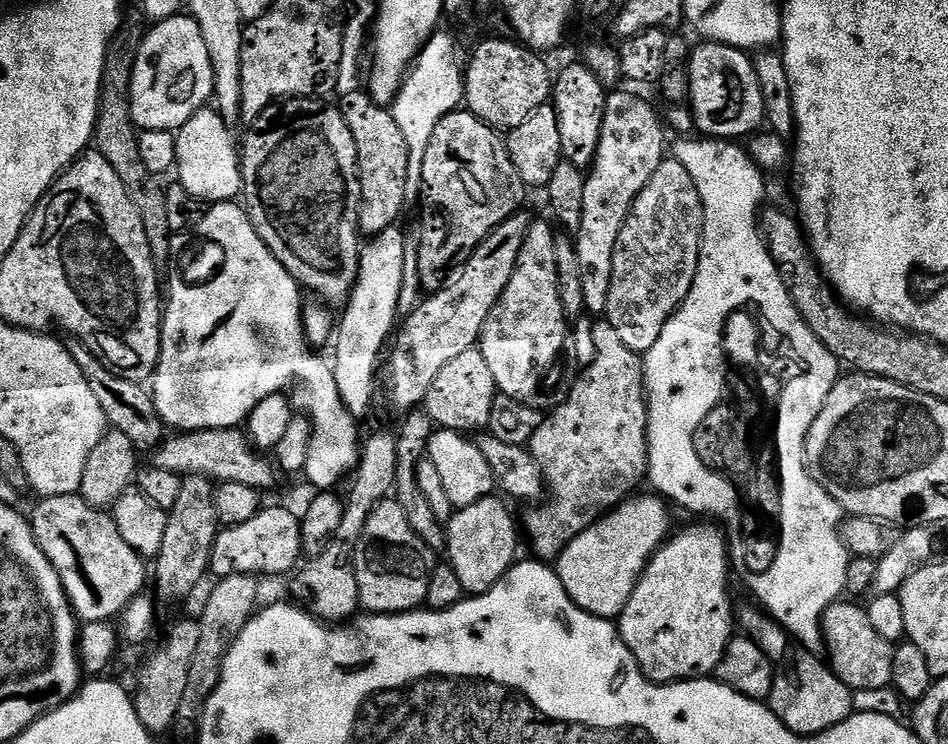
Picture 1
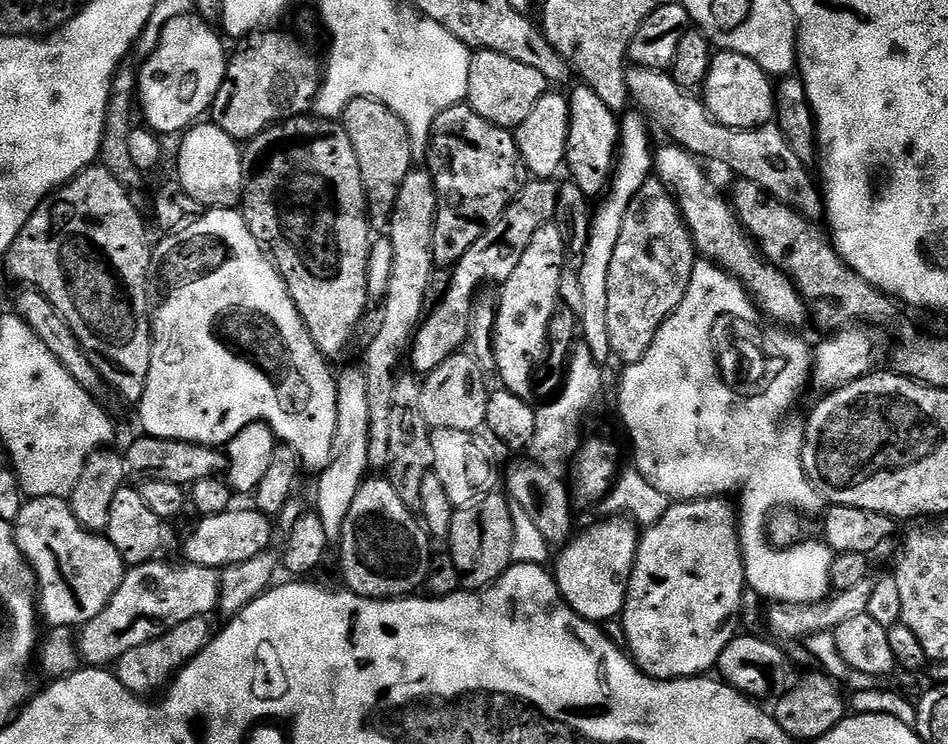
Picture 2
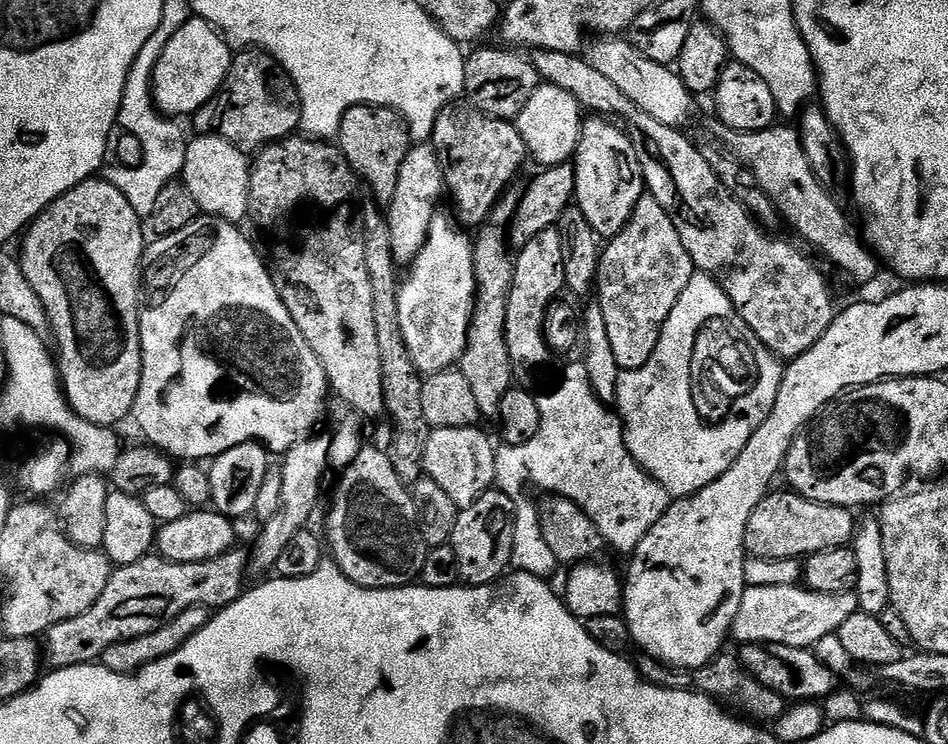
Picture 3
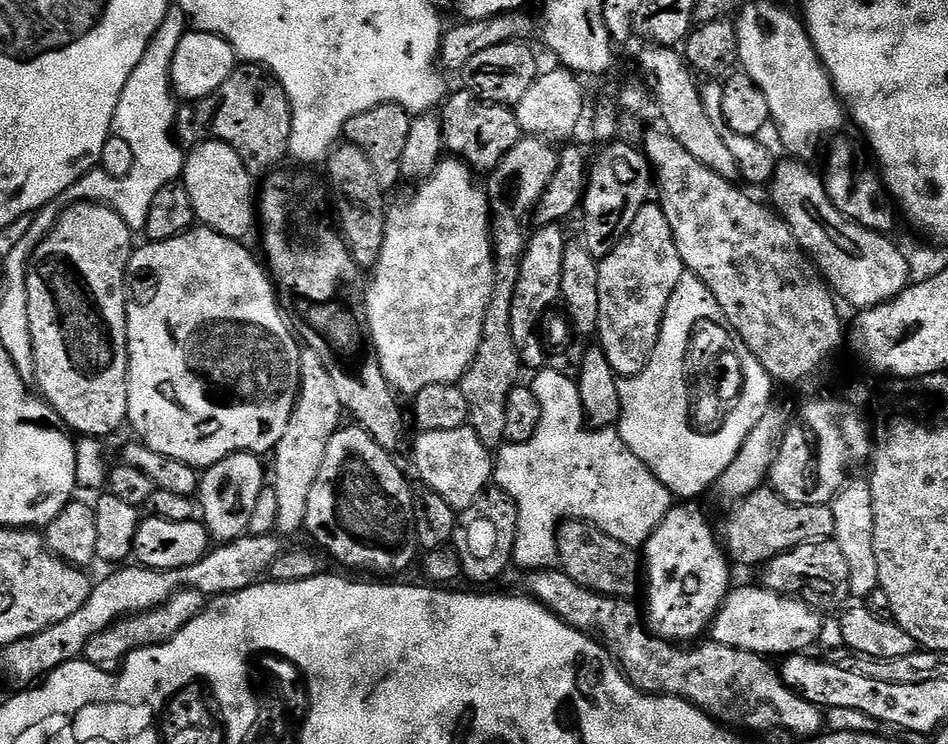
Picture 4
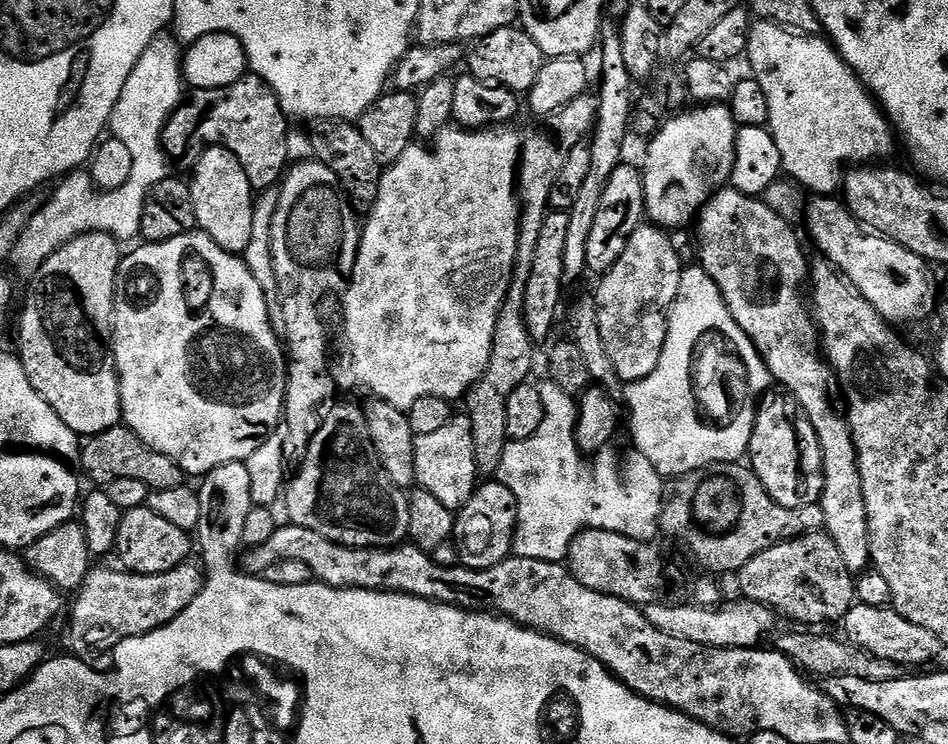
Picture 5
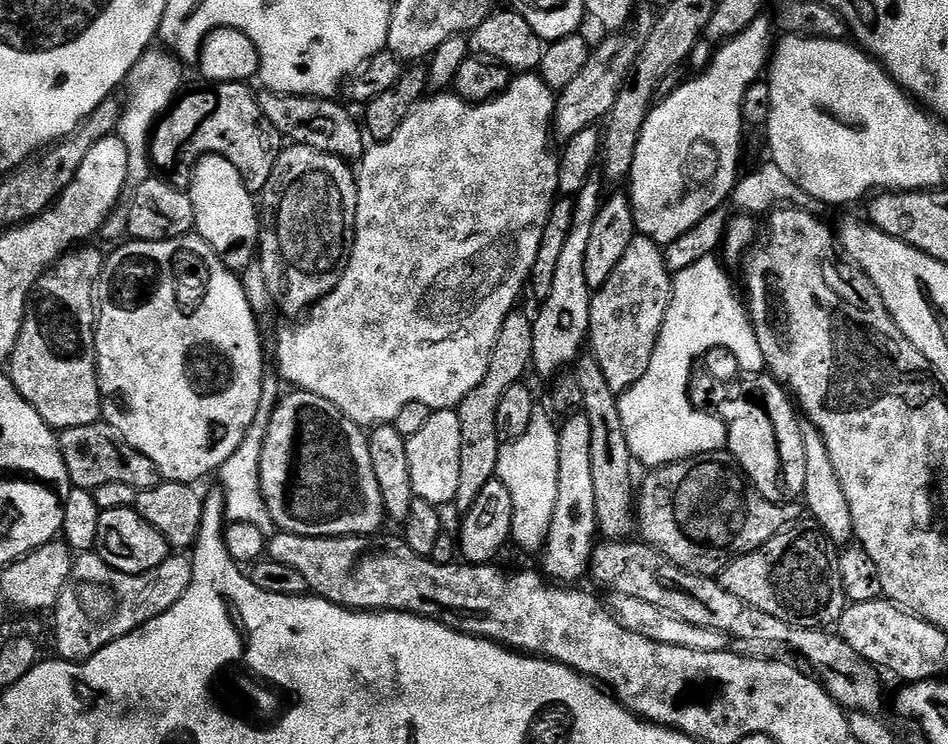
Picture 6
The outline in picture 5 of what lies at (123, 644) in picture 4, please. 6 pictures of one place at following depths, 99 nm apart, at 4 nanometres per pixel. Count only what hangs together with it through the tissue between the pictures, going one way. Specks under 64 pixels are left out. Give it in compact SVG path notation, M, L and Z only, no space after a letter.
M189 562L166 570L166 574L139 576L112 568L93 567L86 582L75 593L72 604L72 625L68 628L71 651L77 657L87 657L87 652L111 653L126 638L138 638L174 622L204 585L205 573L195 563Z

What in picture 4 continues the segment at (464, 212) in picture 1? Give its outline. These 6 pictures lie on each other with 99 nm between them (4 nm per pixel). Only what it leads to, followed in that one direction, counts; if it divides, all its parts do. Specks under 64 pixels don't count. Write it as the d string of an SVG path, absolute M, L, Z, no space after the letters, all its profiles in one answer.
M461 90L447 97L439 113L445 149L453 157L459 158L473 169L484 174L502 162L502 158L520 141L522 135L516 113L503 104L488 104L480 100L473 92Z

